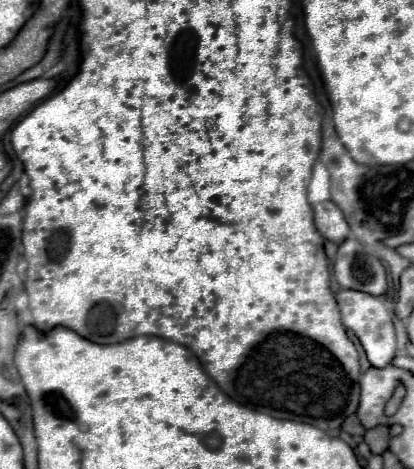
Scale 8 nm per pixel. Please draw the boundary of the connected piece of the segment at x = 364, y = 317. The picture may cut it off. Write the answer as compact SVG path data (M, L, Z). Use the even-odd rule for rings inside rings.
M342 290L336 294L340 314L342 314L342 324L352 330L362 348L366 350L366 356L374 368L384 368L392 362L396 356L396 334L394 334L394 324L392 324L392 314L386 308L384 300L378 296L368 296L364 292L352 292L352 290Z

